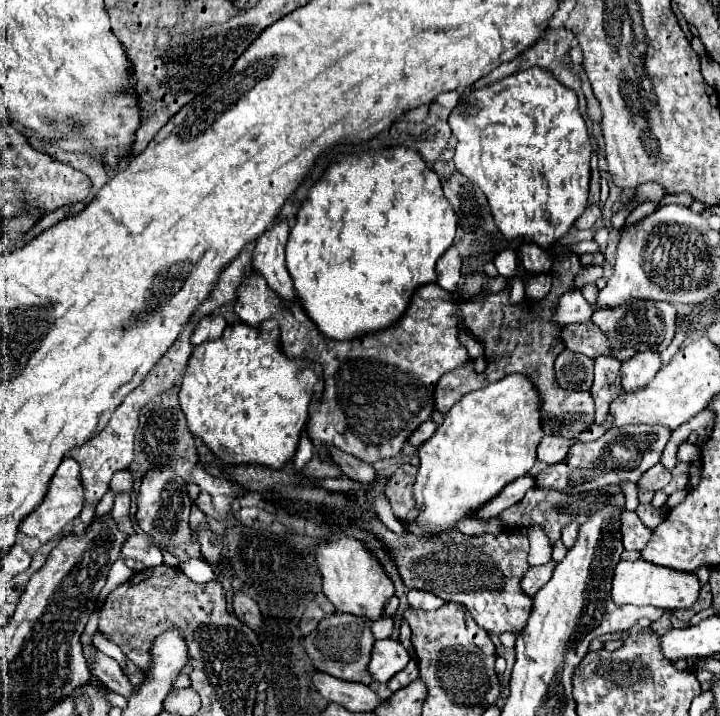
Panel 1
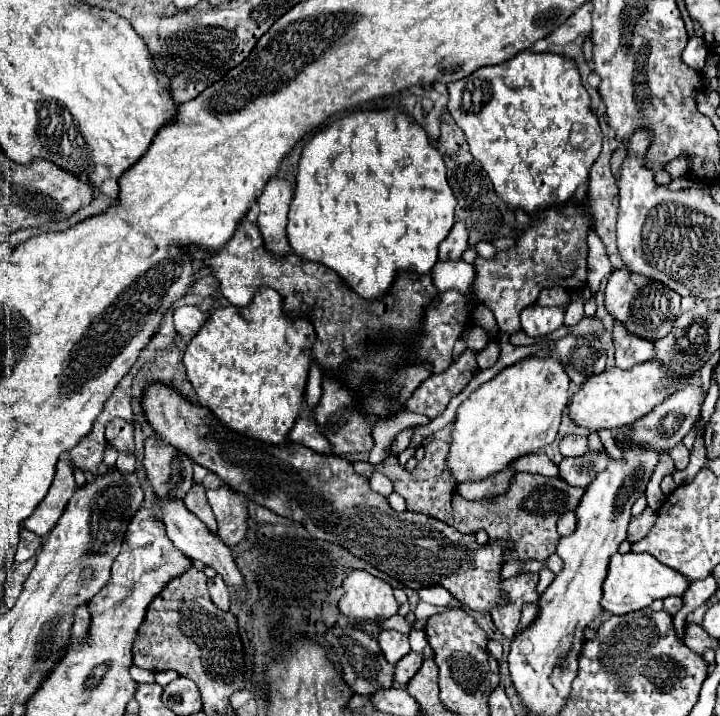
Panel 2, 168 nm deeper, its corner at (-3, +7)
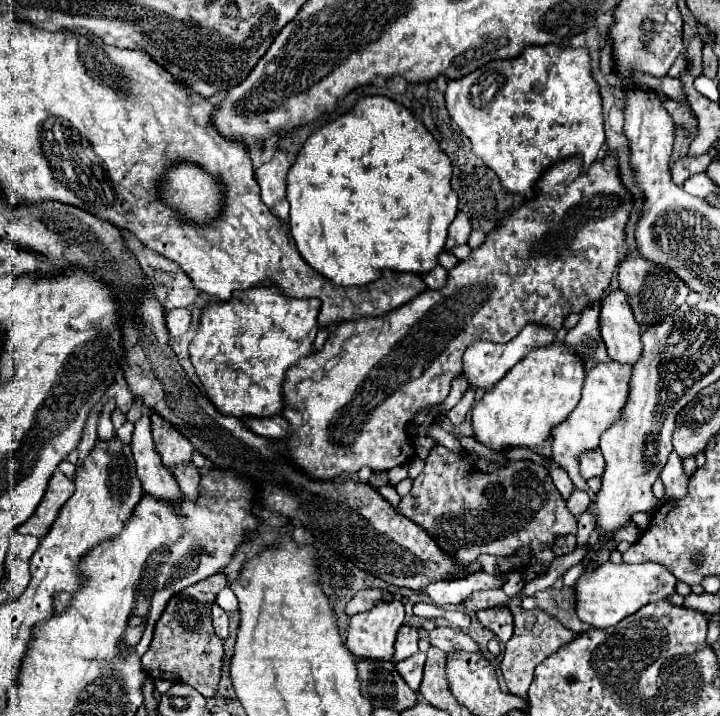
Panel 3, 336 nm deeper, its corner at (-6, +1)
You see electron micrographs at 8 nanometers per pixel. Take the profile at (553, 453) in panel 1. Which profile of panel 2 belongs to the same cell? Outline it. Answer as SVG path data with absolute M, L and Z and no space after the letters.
M565 436L561 442L559 442L559 448L561 448L561 454L563 456L583 456L589 452L589 446L587 446L587 438L585 436Z

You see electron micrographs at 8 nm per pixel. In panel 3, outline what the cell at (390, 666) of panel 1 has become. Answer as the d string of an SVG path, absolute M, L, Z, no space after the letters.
M402 626L394 644L394 662L406 660L418 652L418 630L412 626Z

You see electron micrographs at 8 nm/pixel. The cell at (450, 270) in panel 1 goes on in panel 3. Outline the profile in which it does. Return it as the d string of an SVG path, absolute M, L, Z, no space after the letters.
M458 212L458 214L456 214L456 220L450 224L448 242L446 242L446 252L448 252L448 254L452 254L452 250L454 250L456 246L466 244L466 242L468 242L470 232L472 232L472 228L470 228L468 218L466 218L462 212Z

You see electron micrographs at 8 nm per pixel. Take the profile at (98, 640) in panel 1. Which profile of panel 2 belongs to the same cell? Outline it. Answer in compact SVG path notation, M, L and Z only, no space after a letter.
M131 666L131 678L139 684L149 684L149 682L155 682L155 674L149 672L149 670L143 670L143 668L137 668L137 666Z

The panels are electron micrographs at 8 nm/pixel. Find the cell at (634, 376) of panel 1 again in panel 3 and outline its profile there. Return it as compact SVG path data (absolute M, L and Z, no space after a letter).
M616 278L610 284L610 294L602 302L600 332L612 360L620 364L636 364L642 358L640 326L636 324L628 300L616 288Z

